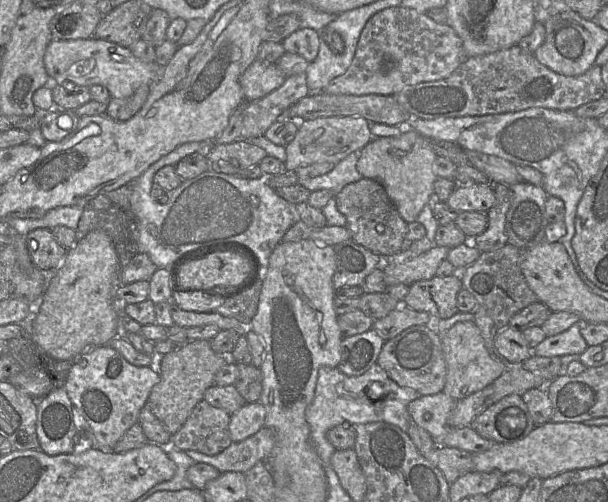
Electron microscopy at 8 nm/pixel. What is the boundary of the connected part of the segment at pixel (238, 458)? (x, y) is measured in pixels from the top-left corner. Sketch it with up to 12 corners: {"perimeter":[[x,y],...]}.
{"perimeter":[[264,426],[216,455],[184,451],[195,462],[220,473],[246,473],[267,461],[275,447]]}

